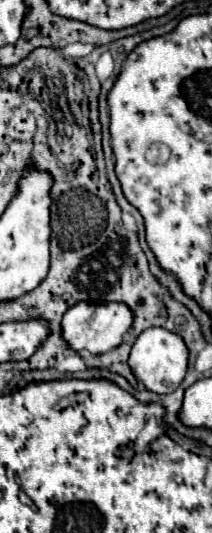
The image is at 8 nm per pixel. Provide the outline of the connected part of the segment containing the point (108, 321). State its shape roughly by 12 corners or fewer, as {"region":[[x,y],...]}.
{"region":[[78,303],[62,319],[76,353],[122,343],[132,313],[122,303]]}

